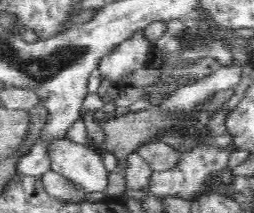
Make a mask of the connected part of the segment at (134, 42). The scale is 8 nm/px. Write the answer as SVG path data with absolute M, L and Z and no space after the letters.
M138 30L132 37L118 44L109 54L101 58L96 69L102 78L118 82L119 86L125 86L123 76L129 76L135 70L145 68L154 50L155 46L149 45L149 41L145 40L143 31Z

